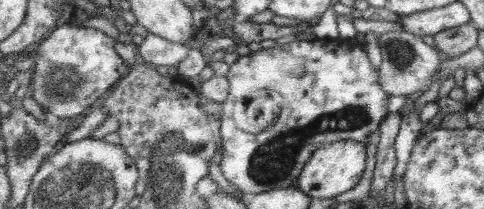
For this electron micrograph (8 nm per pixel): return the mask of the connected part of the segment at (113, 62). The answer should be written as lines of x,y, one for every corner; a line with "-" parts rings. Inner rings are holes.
69,23
55,27
47,38
23,54
33,56
35,69
28,90
35,102
62,118
74,119
90,111
92,104
102,100
109,87
129,69
115,51
116,41
92,27

